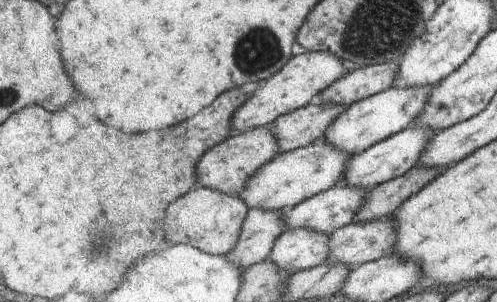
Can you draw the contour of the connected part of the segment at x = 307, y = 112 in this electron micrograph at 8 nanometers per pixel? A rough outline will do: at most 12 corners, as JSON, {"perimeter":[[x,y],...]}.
{"perimeter":[[315,101],[268,127],[278,153],[320,140],[347,107]]}

